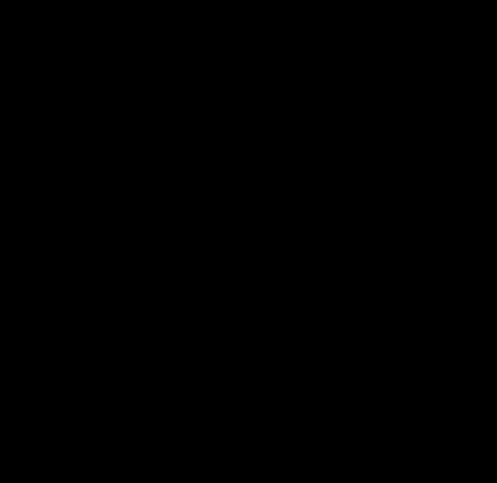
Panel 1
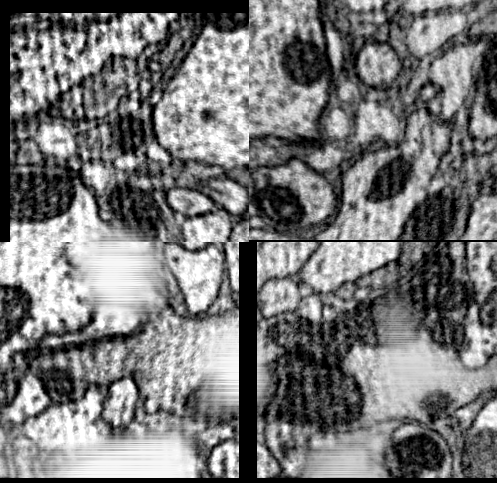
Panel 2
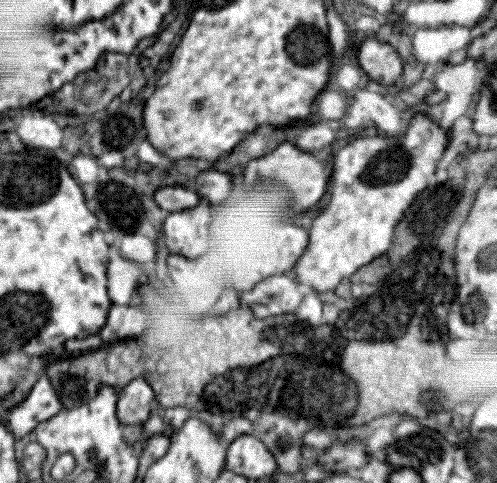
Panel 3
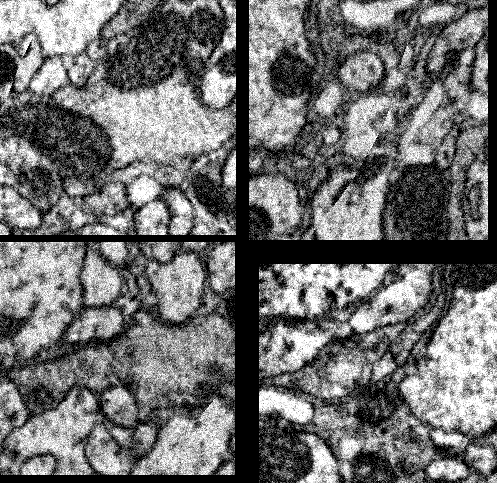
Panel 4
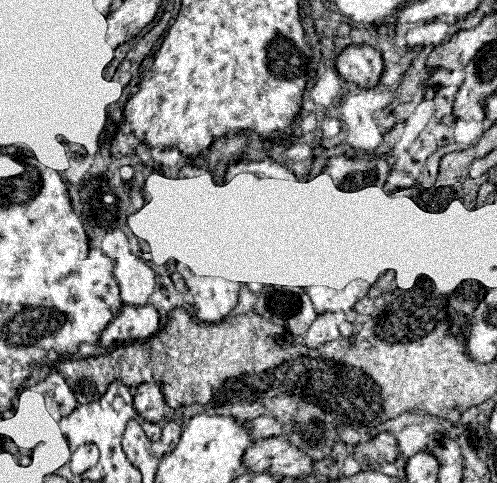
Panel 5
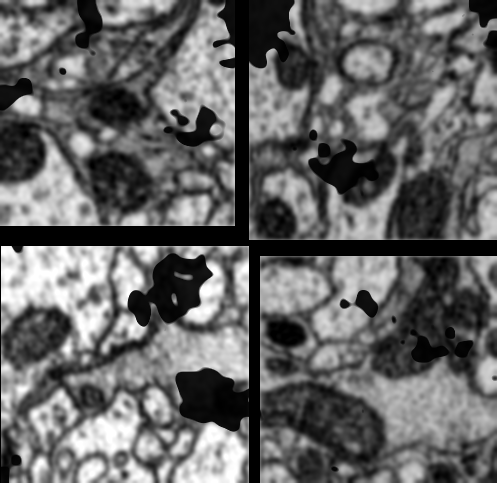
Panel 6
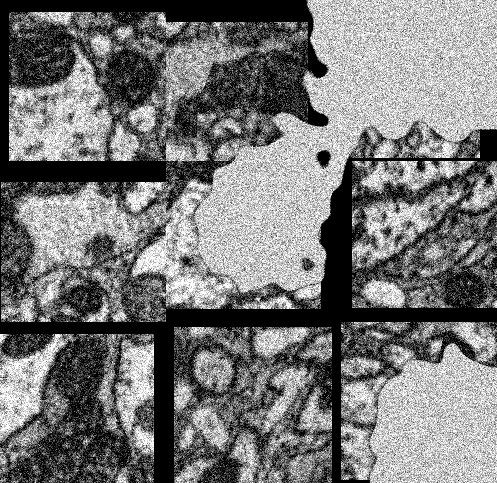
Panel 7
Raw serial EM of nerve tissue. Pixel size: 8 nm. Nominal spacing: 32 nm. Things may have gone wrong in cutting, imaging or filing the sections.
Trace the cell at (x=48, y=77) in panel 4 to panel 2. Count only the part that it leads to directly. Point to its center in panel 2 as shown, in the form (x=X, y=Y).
(x=311, y=307)

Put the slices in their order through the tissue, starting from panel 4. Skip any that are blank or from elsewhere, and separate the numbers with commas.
4, 5, 6, 7, 3, 2

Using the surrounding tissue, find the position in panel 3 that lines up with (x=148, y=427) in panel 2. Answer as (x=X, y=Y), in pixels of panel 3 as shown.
(x=165, y=423)

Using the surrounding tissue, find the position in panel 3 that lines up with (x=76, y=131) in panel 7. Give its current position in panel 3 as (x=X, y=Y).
(x=70, y=255)

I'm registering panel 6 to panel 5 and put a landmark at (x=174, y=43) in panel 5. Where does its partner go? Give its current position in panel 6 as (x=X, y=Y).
(x=192, y=44)

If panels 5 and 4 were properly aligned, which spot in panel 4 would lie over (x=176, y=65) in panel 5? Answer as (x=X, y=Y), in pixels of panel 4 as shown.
(x=449, y=355)

